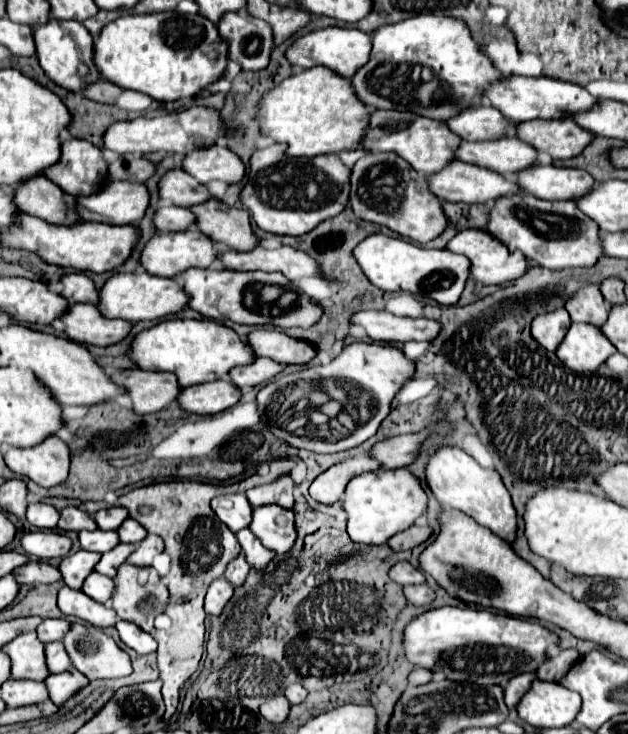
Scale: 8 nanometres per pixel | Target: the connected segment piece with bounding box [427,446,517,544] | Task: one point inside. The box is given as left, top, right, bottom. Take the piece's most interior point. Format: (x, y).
(458, 482)

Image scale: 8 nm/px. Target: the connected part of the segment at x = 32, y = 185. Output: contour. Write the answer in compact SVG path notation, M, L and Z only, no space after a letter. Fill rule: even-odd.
M35 176L17 188L15 204L21 212L41 218L49 224L73 226L81 222L77 214L77 198L63 192L45 176Z

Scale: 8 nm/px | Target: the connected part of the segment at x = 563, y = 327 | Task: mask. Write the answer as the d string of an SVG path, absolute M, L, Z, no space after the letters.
M565 308L555 310L555 314L543 314L541 318L533 320L531 336L549 352L555 352L561 340L565 338L567 330L571 326L569 314Z

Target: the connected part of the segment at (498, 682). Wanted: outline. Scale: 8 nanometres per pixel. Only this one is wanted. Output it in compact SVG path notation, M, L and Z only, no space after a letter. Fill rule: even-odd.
M443 606L437 610L429 610L415 620L409 622L405 628L405 654L407 660L415 666L429 668L435 674L447 678L447 680L461 680L461 682L477 682L483 686L503 686L507 684L513 676L517 674L537 674L537 668L545 662L547 658L547 648L557 646L559 636L539 622L523 620L523 618L513 618L507 614L495 614L489 610L473 610L473 608L451 608Z

